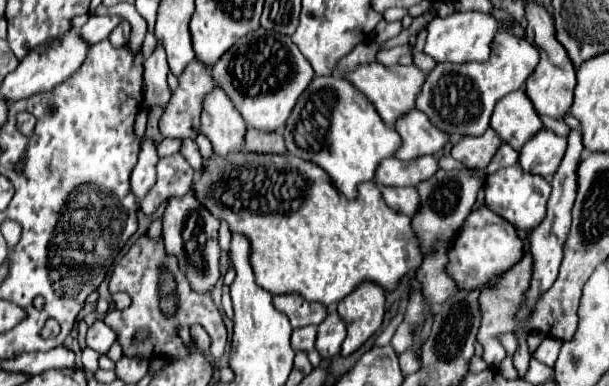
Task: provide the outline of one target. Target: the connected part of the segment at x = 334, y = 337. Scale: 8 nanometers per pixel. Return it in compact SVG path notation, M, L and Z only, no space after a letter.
M329 314L321 324L319 324L319 334L317 334L317 352L321 358L331 358L337 356L341 350L345 338L345 322L339 318L339 314Z

